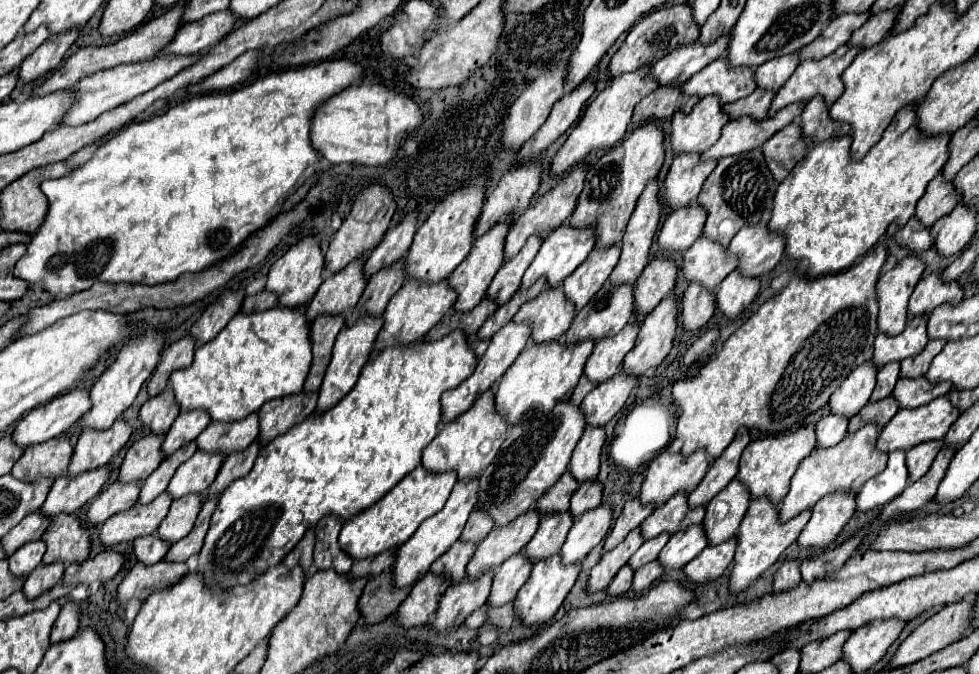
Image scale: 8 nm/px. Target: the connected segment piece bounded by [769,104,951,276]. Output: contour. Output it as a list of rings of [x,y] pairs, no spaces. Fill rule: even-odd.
[[[917,104],[901,108],[889,128],[885,130],[881,142],[877,142],[861,160],[851,160],[851,136],[829,138],[829,142],[815,144],[805,160],[801,160],[789,176],[779,184],[773,200],[773,216],[769,228],[785,234],[787,246],[785,254],[795,260],[809,260],[807,276],[823,276],[839,270],[847,270],[857,258],[867,254],[875,242],[885,234],[891,222],[905,224],[913,214],[919,198],[923,196],[927,184],[933,176],[943,170],[949,158],[951,134],[921,134],[917,120]]]

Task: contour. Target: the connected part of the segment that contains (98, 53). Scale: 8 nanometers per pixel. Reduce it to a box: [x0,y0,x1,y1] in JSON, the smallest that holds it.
[33,4,183,96]

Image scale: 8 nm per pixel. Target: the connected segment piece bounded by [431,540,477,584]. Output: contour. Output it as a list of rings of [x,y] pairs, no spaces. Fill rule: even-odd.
[[[457,540],[441,558],[437,558],[431,566],[431,572],[451,572],[451,582],[457,584],[465,576],[465,566],[469,558],[473,556],[477,544],[475,542],[463,542]]]

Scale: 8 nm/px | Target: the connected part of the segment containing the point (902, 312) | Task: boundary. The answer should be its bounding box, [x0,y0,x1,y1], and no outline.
[877,256,925,336]

